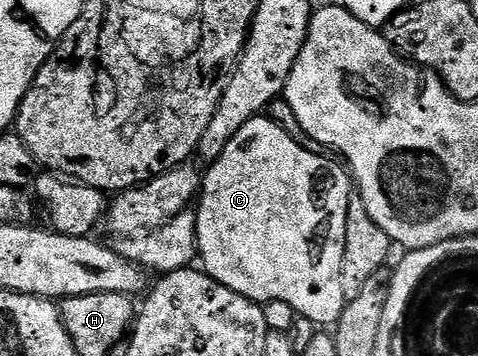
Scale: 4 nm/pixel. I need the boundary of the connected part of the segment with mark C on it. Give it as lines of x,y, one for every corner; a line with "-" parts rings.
259,117
248,121
248,125
244,125
244,129
240,129
240,133
236,133
236,137
232,137
228,141
228,145
224,145
224,153
220,153
220,157
207,166
210,168
205,168
200,198
196,203
198,254
206,274
220,285
254,300
259,305
265,305
272,301
284,301
287,305
292,305
292,309
298,316
308,318
319,328
330,329
342,318
348,302
344,297
344,285
342,284
342,262
346,252
344,241
346,240
346,226
348,225
348,213
352,198
352,179
347,168
341,162
338,162
339,164
333,163
332,160
317,155
317,153
322,154
317,150
314,150
315,152
309,151
308,148
302,146
306,145
287,133
273,117

